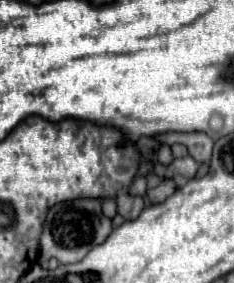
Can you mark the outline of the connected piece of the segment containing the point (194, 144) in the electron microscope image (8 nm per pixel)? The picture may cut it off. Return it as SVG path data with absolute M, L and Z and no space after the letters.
M169 132L163 136L157 136L157 140L165 142L165 144L185 144L189 154L197 160L197 162L209 162L211 160L211 150L213 150L213 140L203 134L203 132L195 132L195 134L177 134L177 132Z

